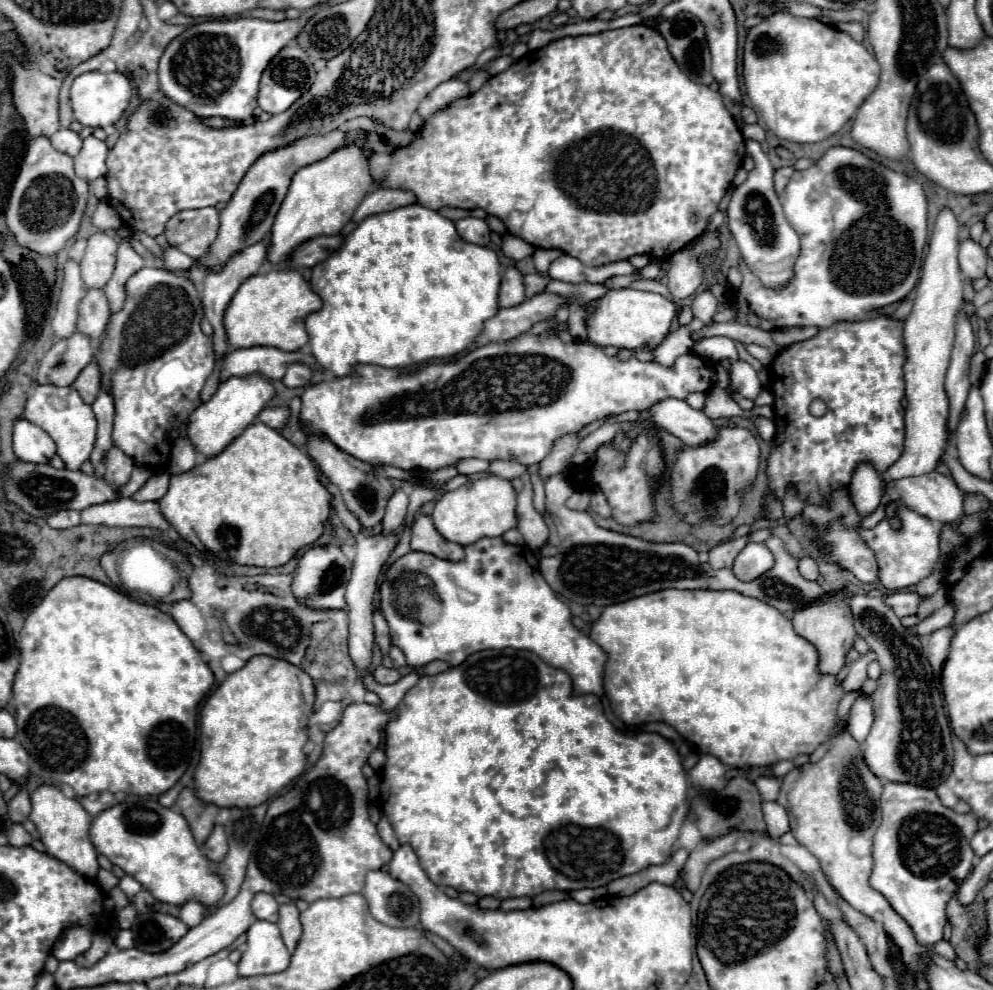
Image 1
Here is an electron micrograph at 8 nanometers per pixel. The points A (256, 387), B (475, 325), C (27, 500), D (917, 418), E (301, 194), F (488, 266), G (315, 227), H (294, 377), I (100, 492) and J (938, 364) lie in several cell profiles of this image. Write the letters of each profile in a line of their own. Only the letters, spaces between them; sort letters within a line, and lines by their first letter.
A
B F
C I
D J
E G
H

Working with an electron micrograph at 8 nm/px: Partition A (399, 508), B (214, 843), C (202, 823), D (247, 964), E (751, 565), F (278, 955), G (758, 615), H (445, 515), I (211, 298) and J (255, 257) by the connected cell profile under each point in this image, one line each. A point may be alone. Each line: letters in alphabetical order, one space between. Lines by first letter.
A
B
C
D F
E
G
H
I J

